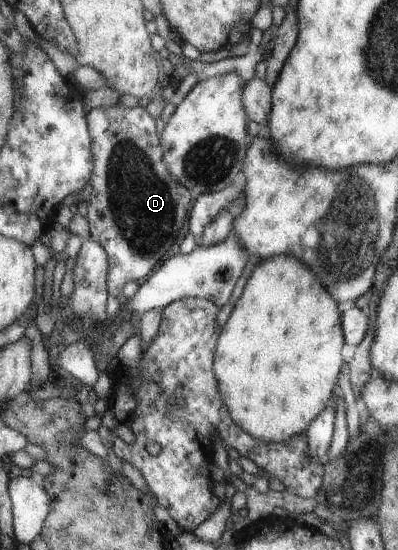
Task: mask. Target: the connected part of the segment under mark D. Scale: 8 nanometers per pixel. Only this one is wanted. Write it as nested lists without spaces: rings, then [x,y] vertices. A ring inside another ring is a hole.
[[[117,104],[115,106],[106,106],[105,108],[87,108],[86,110],[86,120],[88,131],[90,131],[90,136],[92,139],[92,153],[93,153],[93,169],[92,178],[90,185],[92,187],[92,192],[88,197],[87,202],[87,214],[85,218],[88,221],[89,227],[89,237],[98,242],[100,247],[103,247],[104,253],[107,257],[107,293],[115,298],[122,299],[121,289],[122,286],[128,281],[140,281],[144,279],[152,267],[164,257],[166,249],[172,245],[176,233],[174,231],[180,231],[182,223],[184,223],[184,217],[186,217],[186,209],[189,209],[188,203],[190,203],[190,193],[186,191],[184,184],[181,184],[169,171],[168,167],[164,161],[164,151],[161,145],[158,145],[158,137],[156,137],[156,125],[154,125],[154,119],[144,111],[140,109],[140,106],[134,107],[134,109],[126,109],[122,104]]]

